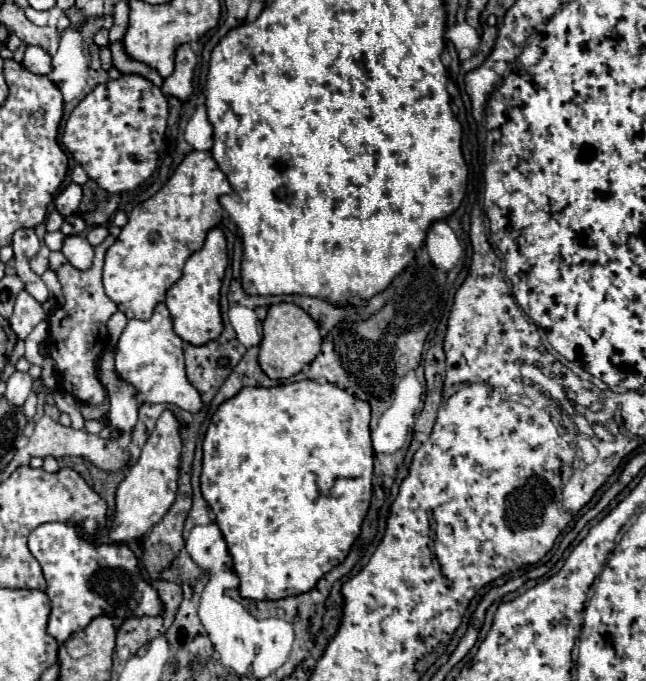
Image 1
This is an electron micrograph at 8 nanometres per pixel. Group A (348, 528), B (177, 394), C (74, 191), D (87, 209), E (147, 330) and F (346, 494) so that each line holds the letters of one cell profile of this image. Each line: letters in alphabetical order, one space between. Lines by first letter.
A F
B E
C
D

